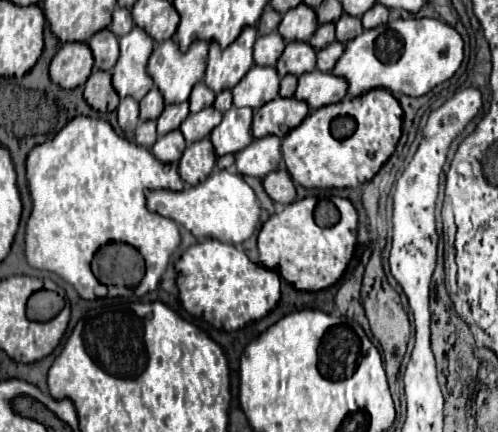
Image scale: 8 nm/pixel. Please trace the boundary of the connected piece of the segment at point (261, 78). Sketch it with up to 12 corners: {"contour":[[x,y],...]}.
{"contour":[[252,66],[232,88],[234,106],[258,108],[278,96],[274,68]]}

